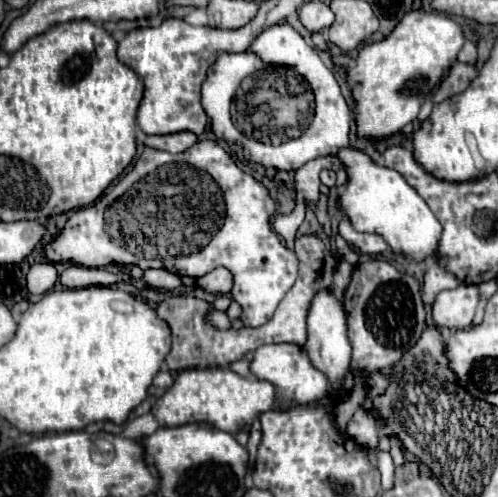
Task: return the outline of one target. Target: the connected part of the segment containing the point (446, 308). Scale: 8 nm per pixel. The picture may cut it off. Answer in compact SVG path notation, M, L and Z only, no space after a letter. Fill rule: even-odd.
M460 284L458 288L438 294L432 306L432 318L440 328L470 328L480 304L480 288L476 284Z

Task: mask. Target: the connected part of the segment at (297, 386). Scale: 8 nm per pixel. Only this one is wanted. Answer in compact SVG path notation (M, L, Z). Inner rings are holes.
M266 344L266 346L260 346L254 352L254 358L250 362L250 370L256 378L268 380L274 384L274 388L280 388L284 398L290 402L302 404L302 402L320 400L328 392L326 376L312 366L306 350L298 344Z

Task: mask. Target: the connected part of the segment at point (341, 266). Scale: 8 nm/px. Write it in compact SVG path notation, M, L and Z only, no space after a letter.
M340 260L336 270L334 270L334 284L332 284L332 294L336 296L338 302L342 302L344 298L344 292L348 288L348 282L350 282L350 276L352 276L352 270L354 266L346 260Z

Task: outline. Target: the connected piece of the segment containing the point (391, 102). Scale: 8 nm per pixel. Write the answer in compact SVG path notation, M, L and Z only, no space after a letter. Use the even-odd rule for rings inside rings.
M424 10L406 12L384 40L364 44L356 56L356 66L348 68L346 74L356 112L358 138L384 140L412 122L418 116L422 98L432 96L448 66L456 62L462 44L462 30L454 20L450 20L450 16Z

